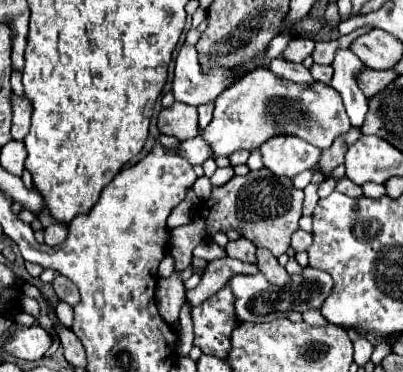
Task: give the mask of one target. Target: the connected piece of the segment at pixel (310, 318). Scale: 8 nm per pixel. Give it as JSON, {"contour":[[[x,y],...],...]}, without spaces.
{"contour":[[[307,310],[307,312],[303,312],[303,320],[307,324],[311,324],[311,326],[327,326],[329,324],[327,318],[319,310]]]}

